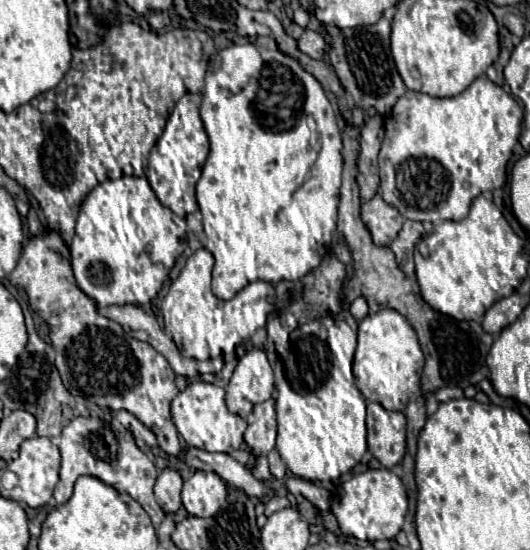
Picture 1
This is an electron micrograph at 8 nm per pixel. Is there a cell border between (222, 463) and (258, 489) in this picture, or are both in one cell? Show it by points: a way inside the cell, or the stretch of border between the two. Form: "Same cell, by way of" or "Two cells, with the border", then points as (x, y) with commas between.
Same cell, by way of (239, 476)

